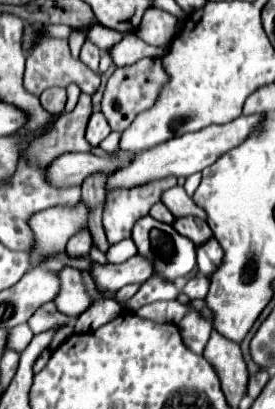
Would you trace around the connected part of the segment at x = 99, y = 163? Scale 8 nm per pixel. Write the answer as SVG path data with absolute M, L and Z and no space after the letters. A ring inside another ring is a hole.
M71 152L71 154L59 154L49 166L47 166L47 182L55 182L55 186L73 186L75 182L83 182L85 176L91 172L105 172L111 174L123 164L131 160L131 154L117 152L115 158L99 158L95 154L85 152Z

